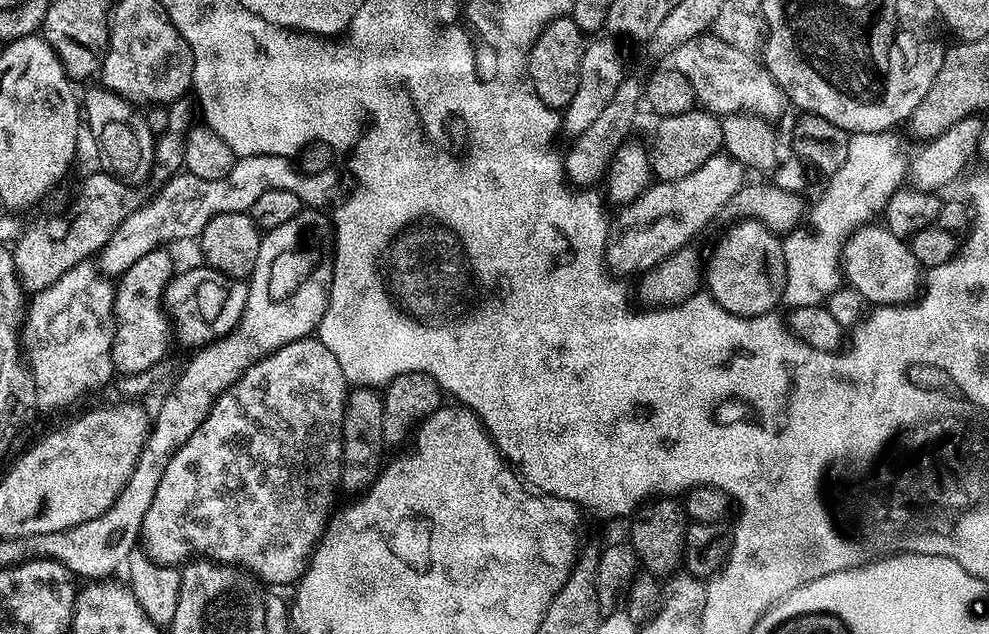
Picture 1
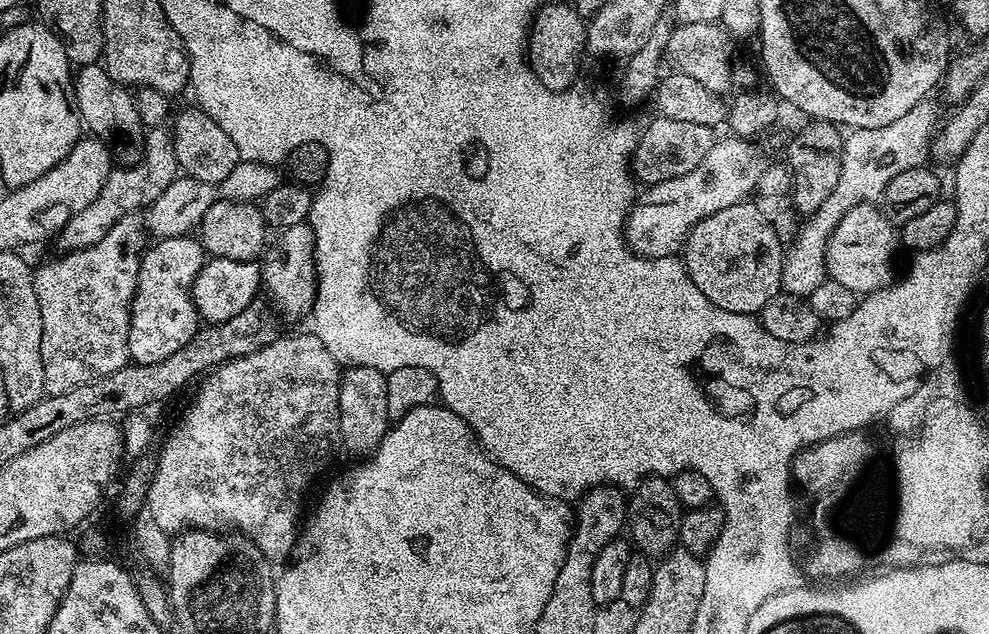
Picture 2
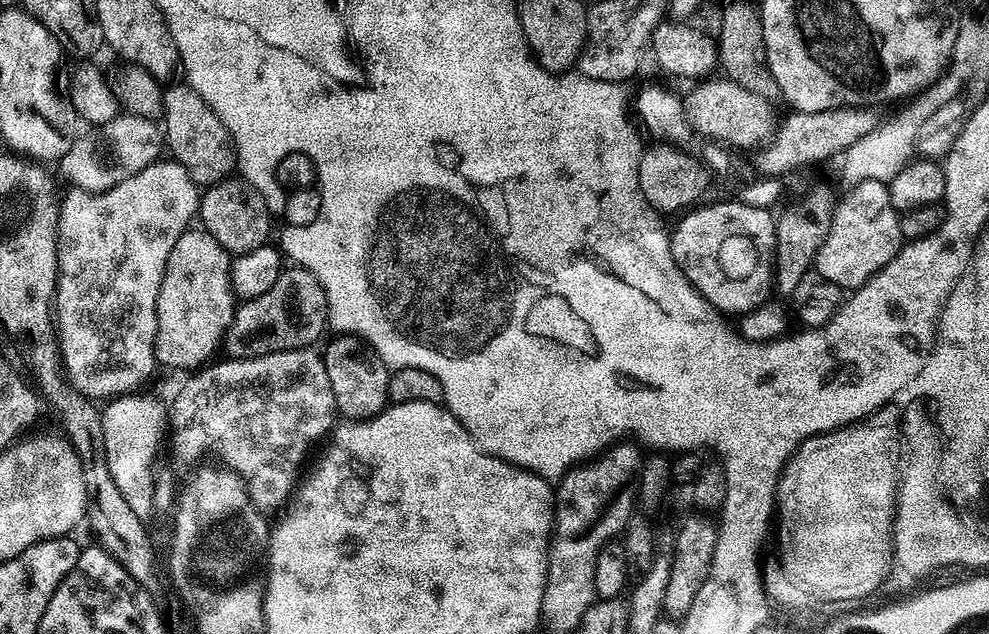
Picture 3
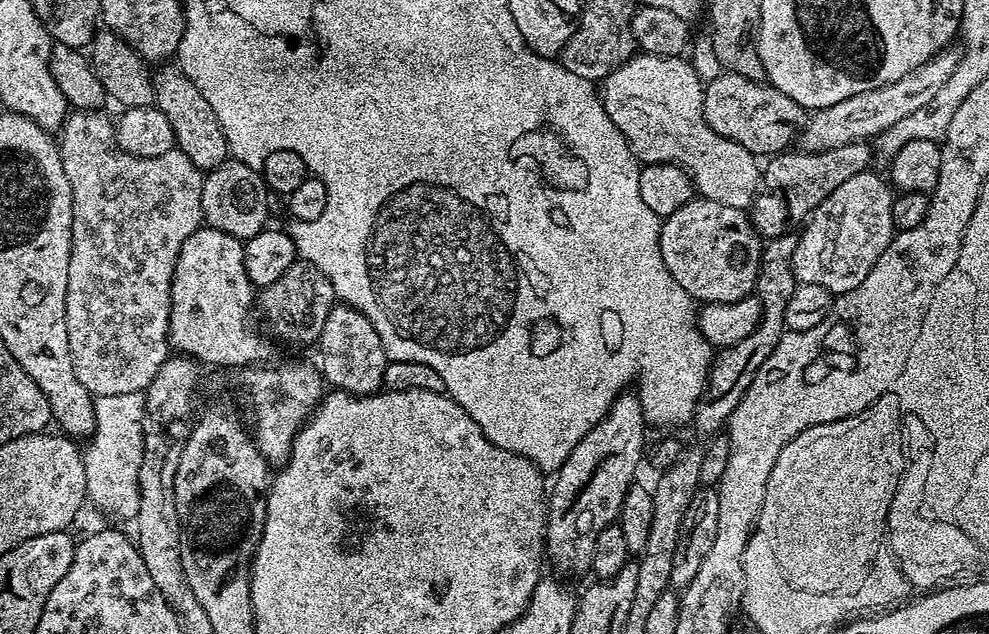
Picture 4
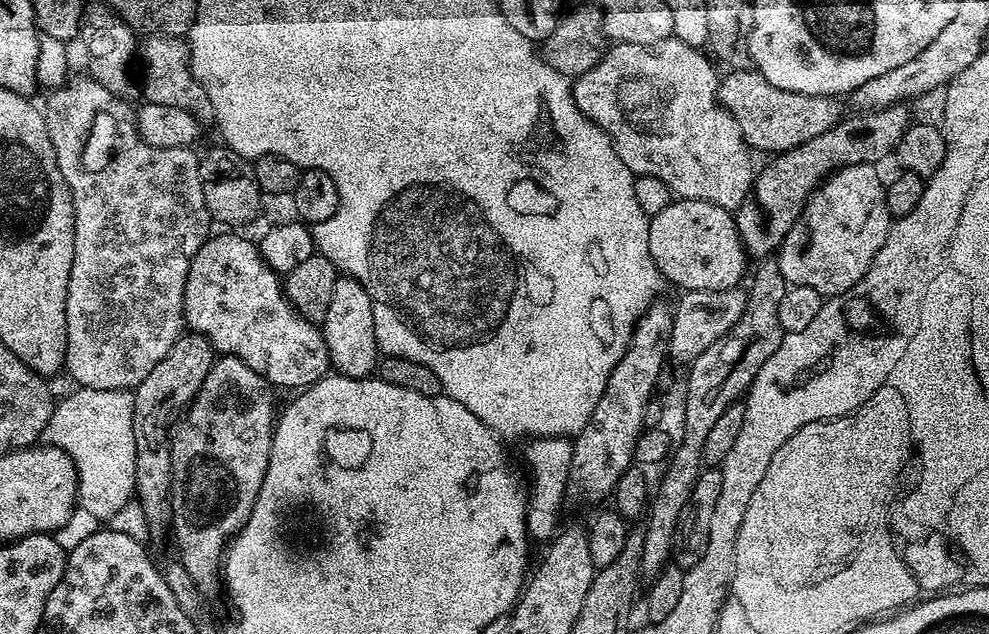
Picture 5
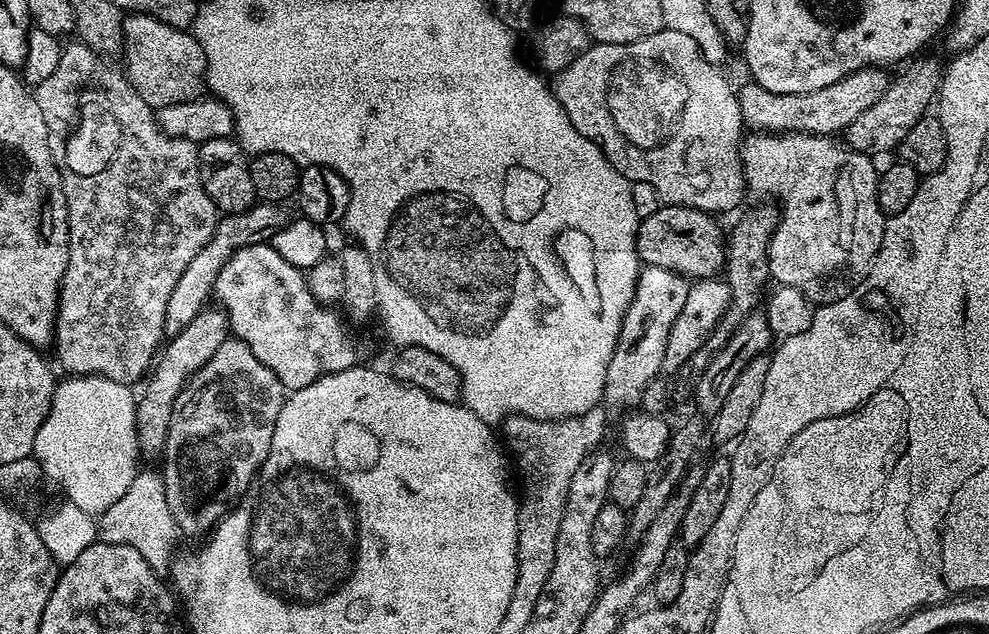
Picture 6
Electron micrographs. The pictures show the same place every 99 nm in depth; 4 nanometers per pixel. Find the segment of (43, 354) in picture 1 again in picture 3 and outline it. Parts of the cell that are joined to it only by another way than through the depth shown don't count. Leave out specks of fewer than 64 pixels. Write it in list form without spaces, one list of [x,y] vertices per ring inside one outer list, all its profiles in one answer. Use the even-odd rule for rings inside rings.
[[[161,158],[156,163],[146,166],[138,174],[118,182],[105,192],[69,191],[69,196],[58,206],[56,222],[56,295],[54,297],[54,329],[55,338],[60,344],[60,362],[62,372],[69,384],[76,388],[83,396],[96,402],[104,402],[131,393],[138,384],[142,383],[152,371],[158,368],[156,362],[156,302],[160,282],[164,277],[166,262],[170,258],[170,250],[174,250],[174,242],[197,219],[200,210],[201,189],[186,174],[182,165],[171,158]]]

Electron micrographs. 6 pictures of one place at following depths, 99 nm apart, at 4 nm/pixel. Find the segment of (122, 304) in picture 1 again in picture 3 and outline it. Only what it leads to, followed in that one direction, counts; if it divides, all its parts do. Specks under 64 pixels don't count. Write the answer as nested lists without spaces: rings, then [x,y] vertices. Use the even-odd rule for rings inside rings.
[[[192,226],[174,242],[156,302],[156,362],[168,368],[199,369],[224,338],[234,311],[230,253],[203,227]]]

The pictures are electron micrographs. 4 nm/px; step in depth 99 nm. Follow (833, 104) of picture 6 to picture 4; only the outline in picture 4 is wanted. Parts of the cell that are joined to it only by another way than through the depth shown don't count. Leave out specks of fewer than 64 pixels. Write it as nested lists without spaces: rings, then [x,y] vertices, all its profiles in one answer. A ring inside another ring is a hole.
[[[721,71],[719,75],[709,79],[704,90],[704,117],[714,131],[738,142],[757,158],[771,158],[799,137],[806,112],[794,98],[764,80],[742,78],[737,72]]]

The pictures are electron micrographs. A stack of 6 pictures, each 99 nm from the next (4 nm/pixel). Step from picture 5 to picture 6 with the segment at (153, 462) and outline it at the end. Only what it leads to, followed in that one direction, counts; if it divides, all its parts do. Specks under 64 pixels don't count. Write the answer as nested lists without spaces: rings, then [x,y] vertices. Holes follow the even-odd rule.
[[[206,306],[193,318],[190,326],[186,326],[163,347],[162,355],[155,361],[154,367],[147,373],[143,381],[144,389],[138,392],[136,401],[136,441],[140,447],[140,456],[159,457],[164,450],[166,430],[170,422],[170,414],[178,394],[188,385],[192,375],[210,358],[214,358],[218,346],[229,339],[230,329],[228,315],[219,307]]]

